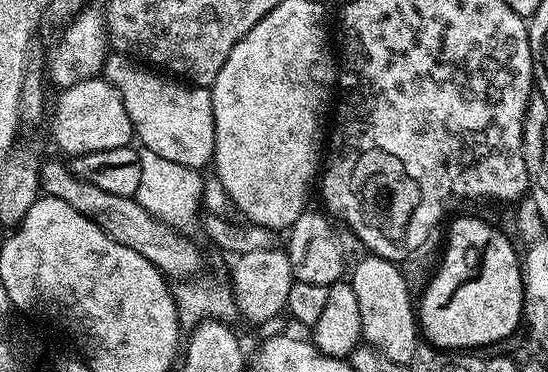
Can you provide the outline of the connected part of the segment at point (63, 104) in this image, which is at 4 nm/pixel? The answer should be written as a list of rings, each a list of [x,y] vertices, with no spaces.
[[[103,78],[83,80],[74,86],[63,89],[56,100],[56,109],[52,112],[52,136],[56,144],[65,152],[65,157],[85,156],[98,150],[114,150],[127,148],[133,143],[134,133],[130,114],[126,114],[126,106],[120,97],[120,91]]]

